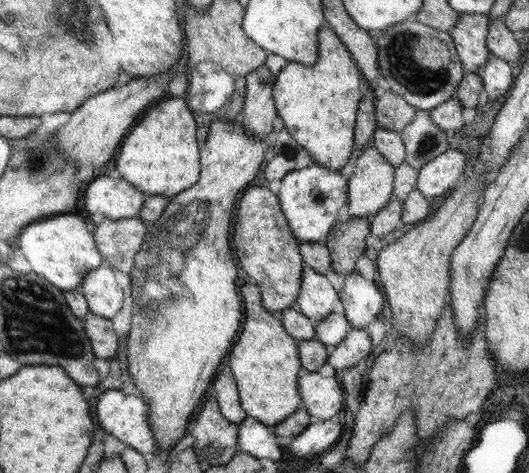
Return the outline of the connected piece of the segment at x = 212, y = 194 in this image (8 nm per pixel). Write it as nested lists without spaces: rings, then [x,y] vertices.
[[[261,65],[257,71],[253,71],[245,77],[246,93],[242,113],[235,120],[214,119],[212,121],[208,137],[203,142],[202,178],[190,189],[182,191],[181,194],[174,195],[168,200],[167,208],[165,208],[165,212],[159,217],[159,220],[149,225],[150,231],[146,235],[146,241],[141,247],[140,253],[136,256],[134,270],[129,273],[133,283],[132,297],[133,301],[135,301],[135,309],[132,311],[133,327],[131,327],[131,335],[129,335],[129,371],[131,371],[134,384],[142,391],[143,397],[147,401],[148,420],[151,423],[152,431],[155,431],[156,444],[158,445],[157,455],[163,452],[170,452],[170,449],[180,437],[189,434],[187,425],[193,419],[193,415],[189,415],[189,413],[196,413],[197,405],[204,401],[201,397],[205,395],[205,391],[209,387],[209,381],[213,381],[213,377],[216,377],[215,373],[217,373],[223,358],[229,353],[233,341],[235,341],[235,333],[239,333],[239,327],[241,327],[241,321],[244,318],[243,299],[239,297],[237,285],[235,284],[237,265],[235,265],[233,253],[231,253],[229,229],[231,229],[231,217],[233,217],[237,195],[255,179],[255,175],[257,175],[257,171],[259,171],[259,167],[261,167],[261,163],[265,159],[267,143],[264,140],[273,131],[273,120],[277,119],[278,116],[272,97],[275,79],[267,65]]]

